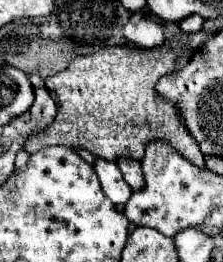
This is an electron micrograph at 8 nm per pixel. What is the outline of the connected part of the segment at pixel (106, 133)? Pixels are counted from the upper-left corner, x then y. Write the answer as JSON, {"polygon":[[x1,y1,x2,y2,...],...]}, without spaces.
{"polygon":[[175,28,173,36,159,48,127,48,107,46,87,56,77,56,67,70,45,80,45,88,57,104,57,116,51,126,25,142,25,152,35,154,43,146,83,148,103,160,143,160,143,150,151,138,167,138,183,158,193,166,205,168,205,158,181,124,177,110,155,92,155,84,163,74,181,70,191,54,179,44,187,34]]}

